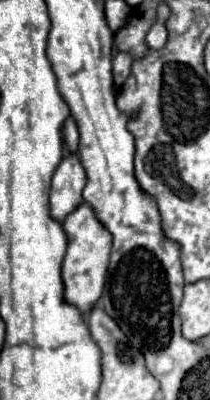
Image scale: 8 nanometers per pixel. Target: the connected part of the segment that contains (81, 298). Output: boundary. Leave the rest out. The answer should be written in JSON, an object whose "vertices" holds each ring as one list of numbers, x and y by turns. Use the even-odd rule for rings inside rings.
{"vertices":[[80,203,70,215,66,215,64,231,68,235,68,249,62,263,64,299,76,305,82,313,88,313,98,303,104,289,108,257,112,249,112,235,104,225,100,225,100,221,96,221,96,213,92,213,92,207,88,203]]}

